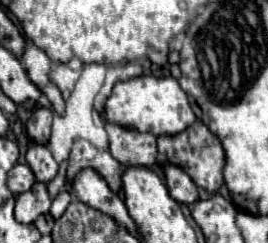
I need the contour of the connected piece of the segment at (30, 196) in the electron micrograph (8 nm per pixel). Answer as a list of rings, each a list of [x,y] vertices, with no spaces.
[[[34,183],[34,187],[16,197],[16,219],[20,223],[34,223],[38,215],[50,211],[50,197],[44,183]]]

